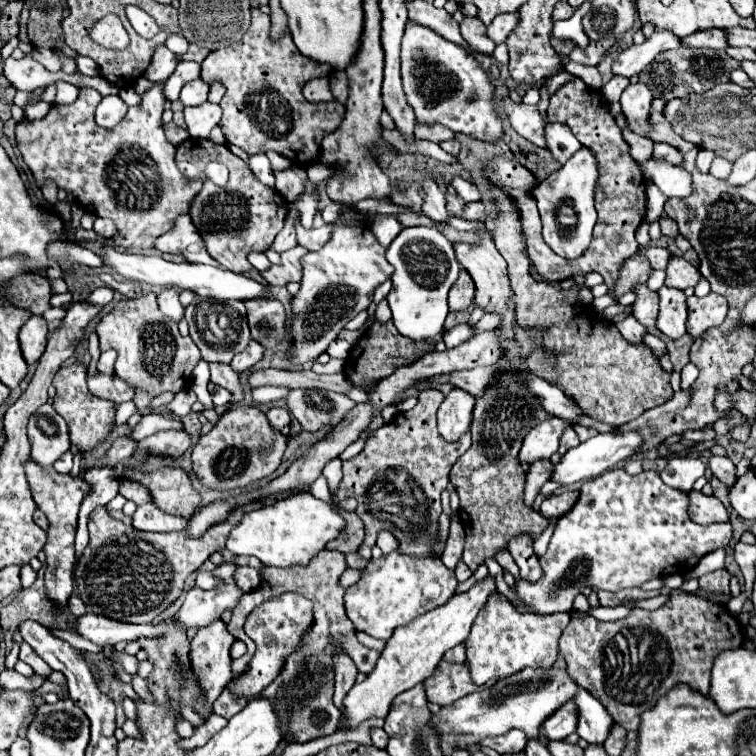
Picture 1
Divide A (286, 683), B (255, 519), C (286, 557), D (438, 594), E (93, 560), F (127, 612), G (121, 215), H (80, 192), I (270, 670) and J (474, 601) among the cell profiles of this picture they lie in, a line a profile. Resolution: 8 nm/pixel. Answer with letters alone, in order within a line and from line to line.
A
B C
D
E F
G H
I
J

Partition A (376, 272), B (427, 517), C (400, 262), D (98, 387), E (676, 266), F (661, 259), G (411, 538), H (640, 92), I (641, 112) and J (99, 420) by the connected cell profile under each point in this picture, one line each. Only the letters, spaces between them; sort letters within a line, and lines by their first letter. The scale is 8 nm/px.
A
B G
C
D
E
F
H I
J

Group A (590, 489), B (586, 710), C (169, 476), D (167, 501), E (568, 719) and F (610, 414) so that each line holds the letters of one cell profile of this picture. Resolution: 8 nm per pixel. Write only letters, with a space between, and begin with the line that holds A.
A
B
C D
E
F

